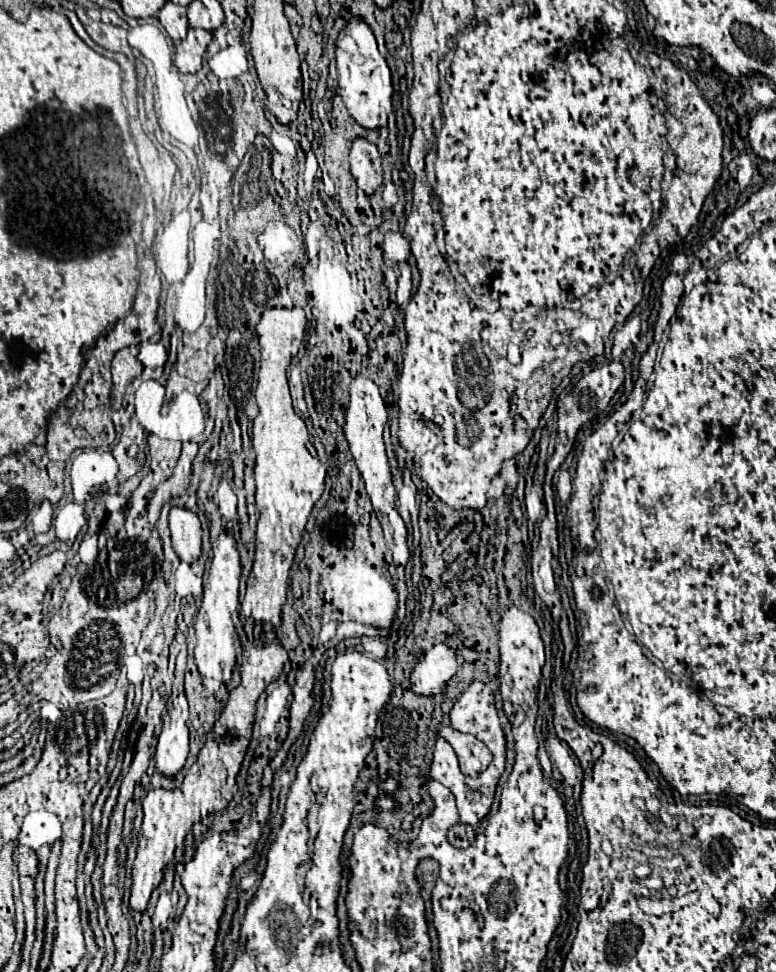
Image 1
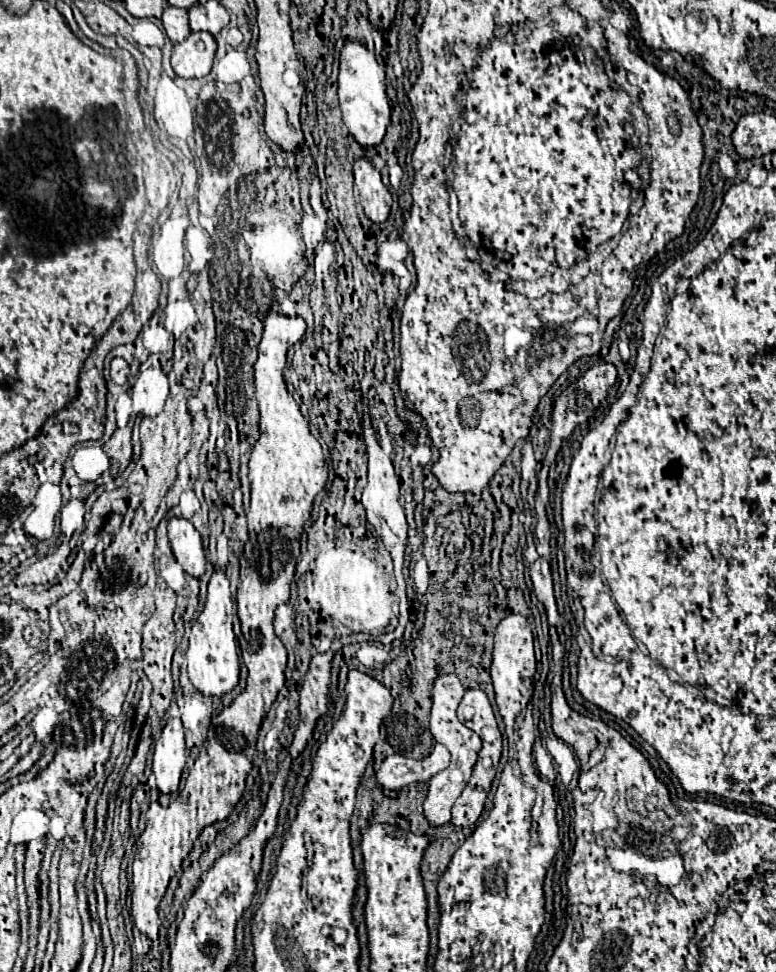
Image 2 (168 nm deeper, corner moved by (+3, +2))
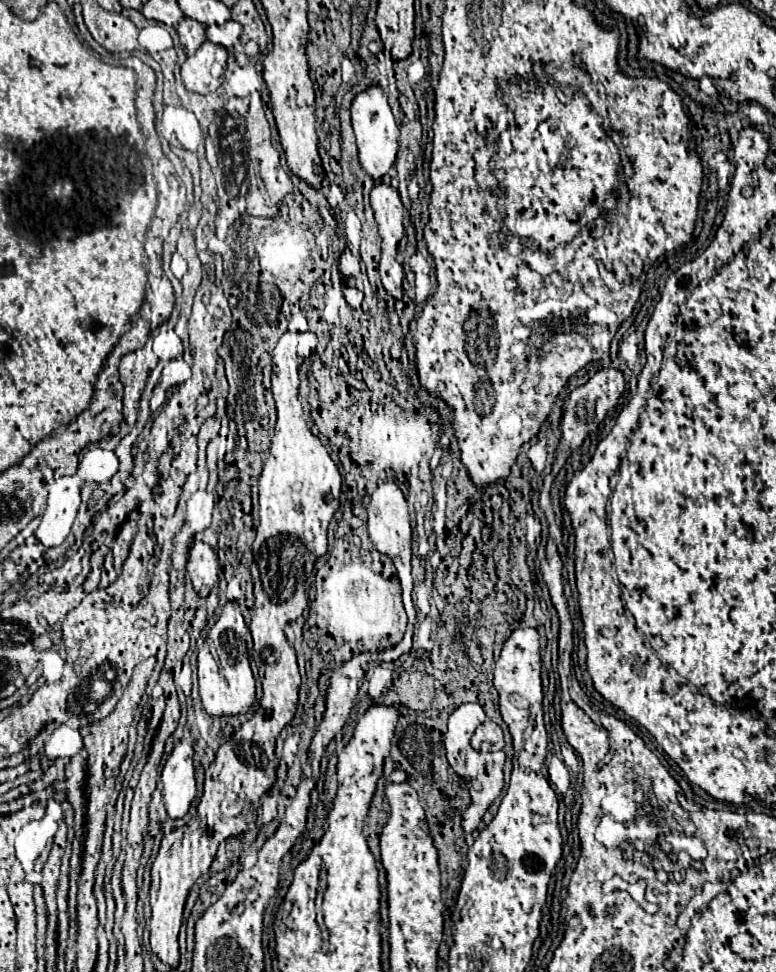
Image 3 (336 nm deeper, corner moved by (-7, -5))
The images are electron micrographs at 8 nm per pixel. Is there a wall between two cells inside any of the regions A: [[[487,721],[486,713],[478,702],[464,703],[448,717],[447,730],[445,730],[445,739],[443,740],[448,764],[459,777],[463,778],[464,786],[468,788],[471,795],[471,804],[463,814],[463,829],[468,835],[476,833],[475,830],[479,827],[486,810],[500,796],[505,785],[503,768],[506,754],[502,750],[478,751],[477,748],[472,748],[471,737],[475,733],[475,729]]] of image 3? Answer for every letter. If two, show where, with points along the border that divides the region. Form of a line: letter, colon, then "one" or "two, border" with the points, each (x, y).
A: one

